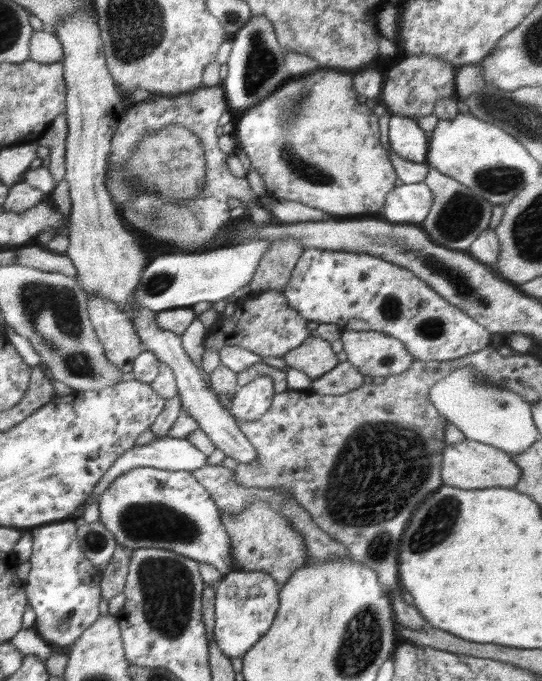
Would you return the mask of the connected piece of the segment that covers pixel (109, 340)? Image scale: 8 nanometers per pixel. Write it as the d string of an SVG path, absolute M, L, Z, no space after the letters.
M96 295L87 298L87 312L109 362L130 376L134 360L145 348L127 314L122 313L112 300Z

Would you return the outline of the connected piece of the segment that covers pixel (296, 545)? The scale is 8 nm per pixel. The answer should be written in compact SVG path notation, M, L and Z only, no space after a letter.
M252 499L238 515L221 513L224 530L230 538L230 554L232 554L232 571L262 571L272 576L278 586L284 586L288 578L299 570L312 564L308 560L304 535L296 531L290 521L278 513L276 509Z

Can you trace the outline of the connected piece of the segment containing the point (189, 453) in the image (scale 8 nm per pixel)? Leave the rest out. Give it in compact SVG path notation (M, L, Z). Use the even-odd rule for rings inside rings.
M169 435L165 438L159 438L150 442L149 444L144 444L142 446L134 446L129 451L124 452L122 456L119 456L113 463L112 466L106 470L106 474L102 474L102 478L98 481L98 484L94 486L92 494L70 514L69 520L76 520L76 518L82 518L85 509L91 504L95 499L98 500L104 489L116 478L118 475L124 474L133 468L138 468L140 466L151 466L152 468L166 469L166 470L198 470L202 466L206 465L206 459L208 456L204 454L201 450L198 450L192 443L188 442L187 438L172 438Z

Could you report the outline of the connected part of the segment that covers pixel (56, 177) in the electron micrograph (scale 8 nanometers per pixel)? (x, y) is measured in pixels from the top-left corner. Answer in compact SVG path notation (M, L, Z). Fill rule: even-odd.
M66 115L56 116L50 126L38 138L38 146L46 145L50 149L50 165L48 170L52 174L52 180L58 183L65 178L65 140L67 137L68 127Z

